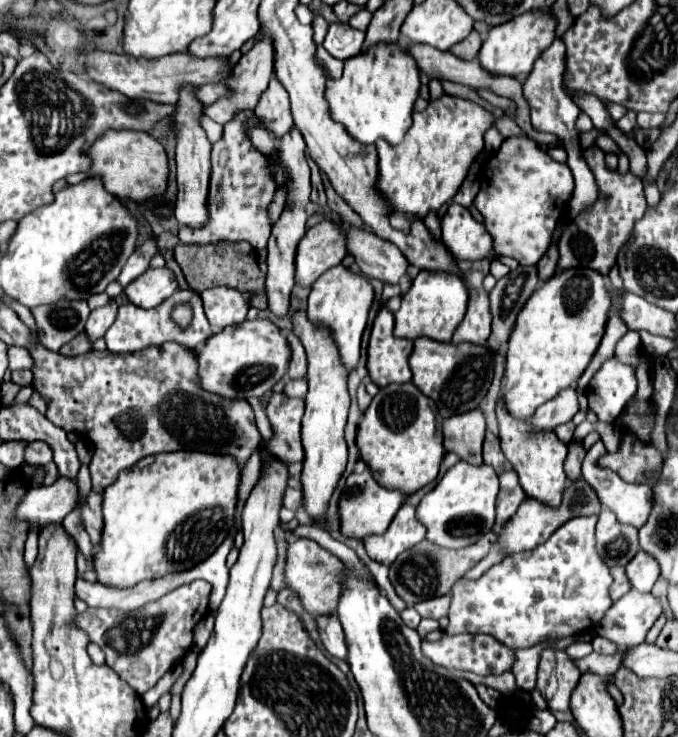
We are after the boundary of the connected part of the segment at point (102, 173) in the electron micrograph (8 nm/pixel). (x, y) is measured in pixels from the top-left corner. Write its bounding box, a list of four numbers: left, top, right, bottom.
[88,130,168,200]

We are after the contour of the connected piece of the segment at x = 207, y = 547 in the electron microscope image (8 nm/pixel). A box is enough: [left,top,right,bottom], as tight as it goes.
[92,452,240,588]

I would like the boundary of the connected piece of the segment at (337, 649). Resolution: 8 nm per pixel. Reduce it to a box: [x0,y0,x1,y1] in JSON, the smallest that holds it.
[316,614,346,658]

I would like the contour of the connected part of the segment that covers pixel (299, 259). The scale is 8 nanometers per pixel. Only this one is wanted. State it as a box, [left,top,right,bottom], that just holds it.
[296,222,346,288]

